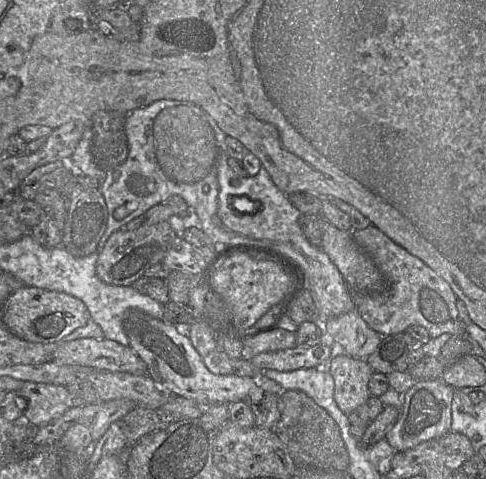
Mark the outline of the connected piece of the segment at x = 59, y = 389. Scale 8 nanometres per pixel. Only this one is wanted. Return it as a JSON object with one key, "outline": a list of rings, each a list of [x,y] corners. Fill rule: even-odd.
{"outline":[[[25,381],[17,392],[27,400],[23,416],[37,428],[60,417],[70,408],[69,394],[63,385]]]}

